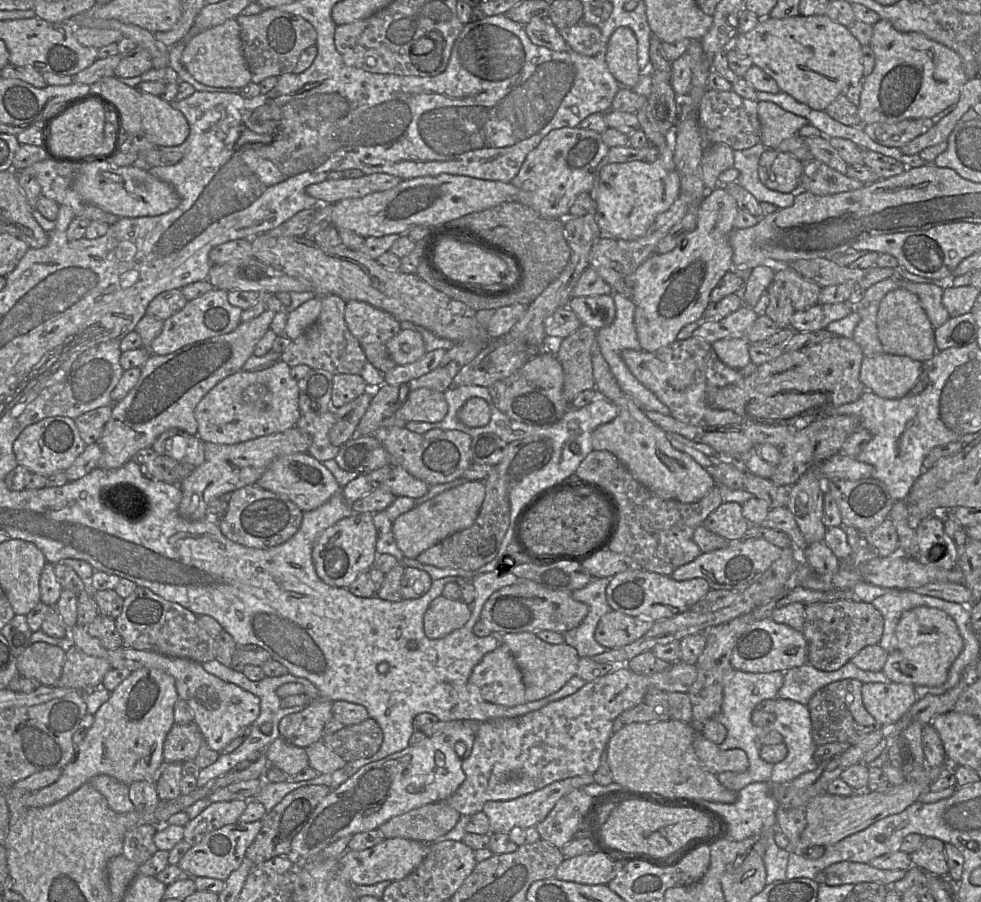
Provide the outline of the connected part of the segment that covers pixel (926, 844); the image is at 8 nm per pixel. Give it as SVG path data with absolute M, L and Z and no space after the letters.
M926 837L918 850L910 854L912 865L926 873L947 878L948 865L944 852L944 843L932 837Z

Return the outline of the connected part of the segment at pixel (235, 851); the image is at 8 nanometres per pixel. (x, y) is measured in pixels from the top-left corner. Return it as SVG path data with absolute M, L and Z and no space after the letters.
M261 821L236 822L208 833L192 846L178 862L178 867L191 877L207 877L225 881L242 864L247 848L261 829Z

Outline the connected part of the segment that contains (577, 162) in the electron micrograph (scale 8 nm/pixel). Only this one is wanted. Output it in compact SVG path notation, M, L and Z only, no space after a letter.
M563 127L551 130L526 156L518 174L510 181L519 189L517 202L520 202L539 215L548 219L564 219L576 197L582 192L590 192L596 179L596 167L609 152L601 134L585 128Z

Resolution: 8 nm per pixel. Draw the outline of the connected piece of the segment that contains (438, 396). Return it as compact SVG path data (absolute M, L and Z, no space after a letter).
M428 388L411 391L405 403L395 412L395 417L408 422L437 423L448 412L448 404L443 392Z

